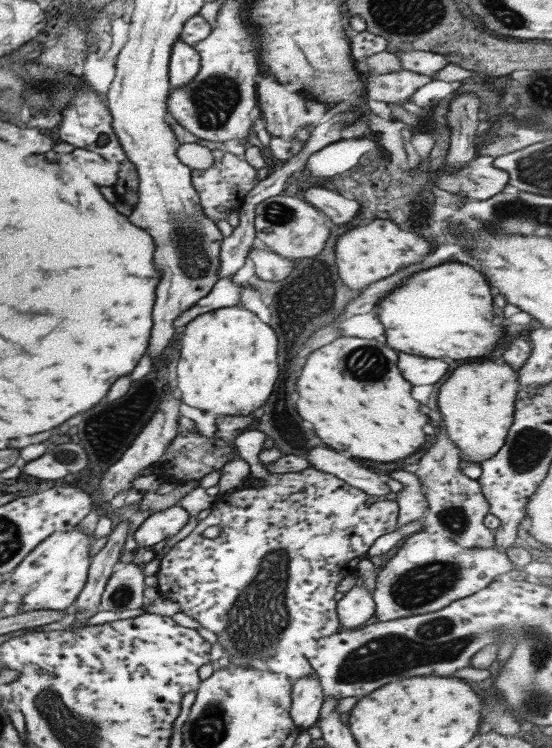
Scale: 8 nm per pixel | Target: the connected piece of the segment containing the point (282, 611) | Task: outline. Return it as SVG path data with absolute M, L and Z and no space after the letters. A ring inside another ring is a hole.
M314 467L305 468L300 472L287 472L286 474L267 473L261 479L264 480L264 485L260 487L246 485L242 487L242 490L238 489L238 492L214 493L215 501L211 506L210 514L203 520L198 521L197 526L190 535L170 548L170 552L161 560L160 570L155 574L158 577L157 590L160 597L180 604L180 612L194 618L197 624L202 624L206 630L216 634L218 637L217 642L224 647L225 654L232 658L232 663L228 665L228 668L236 665L252 667L249 661L252 658L257 662L264 662L271 656L280 654L280 652L298 652L300 646L304 646L304 642L317 641L319 638L331 637L332 634L338 633L341 624L337 616L337 602L334 599L334 594L337 592L336 587L346 576L357 576L358 562L368 558L370 547L378 538L397 529L397 516L400 505L396 500L383 499L370 502L372 495L349 485L333 474L316 470ZM210 526L220 526L222 528L218 538L204 538L202 532Z

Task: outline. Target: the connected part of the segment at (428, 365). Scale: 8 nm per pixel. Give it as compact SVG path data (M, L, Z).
M397 351L397 367L400 374L413 386L436 384L448 372L448 363L442 359L402 351Z

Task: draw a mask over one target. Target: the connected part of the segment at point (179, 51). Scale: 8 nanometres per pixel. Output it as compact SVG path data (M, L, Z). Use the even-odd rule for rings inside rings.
M178 39L172 45L169 63L169 84L171 90L184 88L185 84L192 81L198 75L201 68L200 55L193 46Z

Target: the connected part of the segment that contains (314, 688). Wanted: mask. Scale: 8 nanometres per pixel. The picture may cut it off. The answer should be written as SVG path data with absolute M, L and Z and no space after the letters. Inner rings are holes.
M300 678L293 686L290 714L294 724L305 730L319 718L325 694L316 678Z

